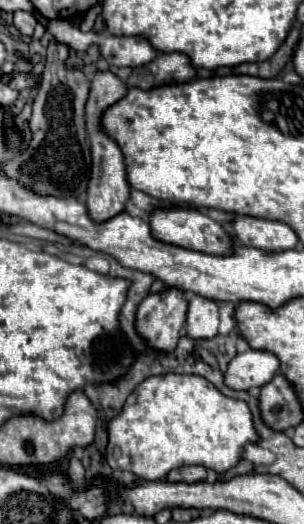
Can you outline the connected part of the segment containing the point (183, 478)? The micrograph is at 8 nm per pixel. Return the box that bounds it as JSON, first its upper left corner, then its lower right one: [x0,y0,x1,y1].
[166,466,206,482]

